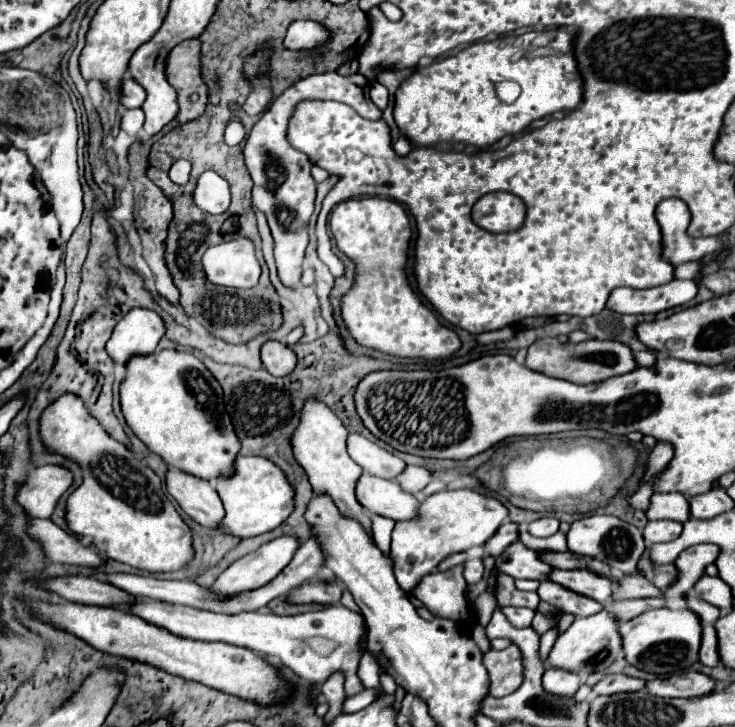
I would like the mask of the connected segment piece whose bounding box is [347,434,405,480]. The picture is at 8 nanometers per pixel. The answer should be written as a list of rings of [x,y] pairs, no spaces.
[[[361,434],[347,436],[347,454],[363,468],[363,472],[387,480],[393,480],[405,468],[405,462],[401,458],[389,454]]]

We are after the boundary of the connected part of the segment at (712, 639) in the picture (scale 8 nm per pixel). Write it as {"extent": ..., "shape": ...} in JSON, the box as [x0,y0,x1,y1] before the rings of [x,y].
{"extent":[699,626,719,666],"shape":[[[713,626],[703,628],[703,640],[699,650],[699,662],[705,666],[719,666],[719,654],[717,654],[717,634]]]}

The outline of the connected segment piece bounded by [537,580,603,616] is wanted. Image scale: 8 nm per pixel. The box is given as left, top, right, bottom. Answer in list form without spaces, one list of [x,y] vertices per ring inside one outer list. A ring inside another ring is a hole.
[[[549,580],[541,582],[537,594],[543,602],[549,602],[549,604],[561,608],[561,612],[569,612],[575,616],[589,616],[589,614],[597,614],[603,610],[603,604],[599,604],[587,596],[581,596],[577,592],[571,592]]]

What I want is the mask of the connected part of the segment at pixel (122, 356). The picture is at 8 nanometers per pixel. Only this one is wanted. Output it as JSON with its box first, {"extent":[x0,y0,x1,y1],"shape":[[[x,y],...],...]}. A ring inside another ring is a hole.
{"extent":[107,308,163,364],"shape":[[[135,308],[115,326],[107,342],[107,352],[115,362],[125,364],[131,356],[151,354],[163,336],[163,318],[149,308]]]}

